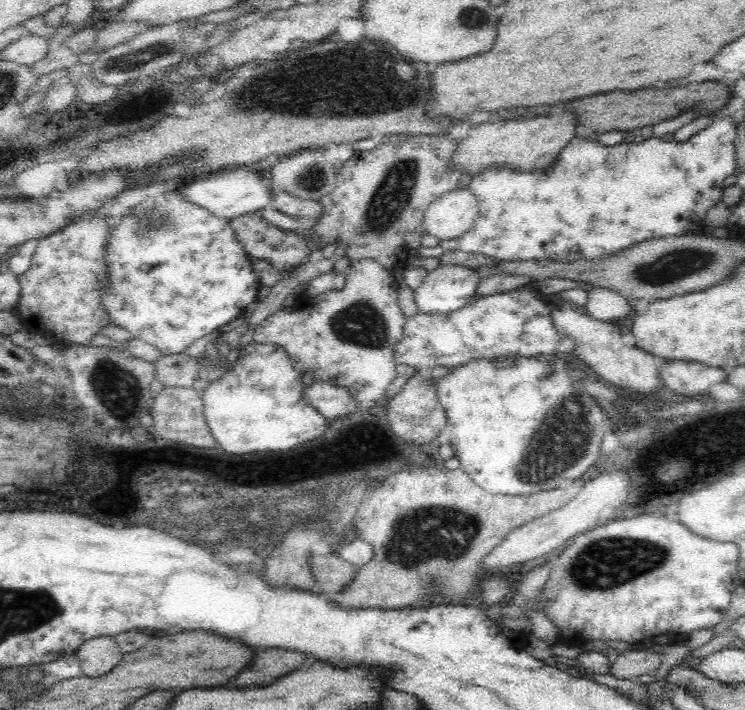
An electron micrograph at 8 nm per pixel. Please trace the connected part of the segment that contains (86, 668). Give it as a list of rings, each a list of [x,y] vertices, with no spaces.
[[[95,636],[76,650],[81,669],[88,678],[109,673],[122,660],[123,654],[111,636]]]

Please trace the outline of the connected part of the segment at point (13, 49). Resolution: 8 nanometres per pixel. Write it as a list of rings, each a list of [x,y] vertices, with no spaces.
[[[25,33],[20,39],[1,50],[4,60],[31,67],[42,60],[47,53],[47,41],[35,34]]]

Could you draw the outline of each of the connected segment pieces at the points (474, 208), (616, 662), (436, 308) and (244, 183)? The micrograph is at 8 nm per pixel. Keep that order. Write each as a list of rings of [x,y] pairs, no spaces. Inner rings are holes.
[[[458,187],[440,195],[423,214],[422,232],[450,240],[468,232],[478,216],[478,199],[470,189]]]
[[[652,649],[625,651],[612,657],[610,674],[620,679],[636,679],[643,674],[654,675],[662,664],[660,653]]]
[[[458,264],[438,265],[415,289],[418,312],[449,313],[470,302],[482,279],[477,269]]]
[[[246,168],[230,170],[206,180],[192,182],[181,190],[184,200],[205,208],[218,218],[233,219],[251,212],[259,211],[271,202],[271,194],[276,191],[270,178],[264,172],[252,172]]]

